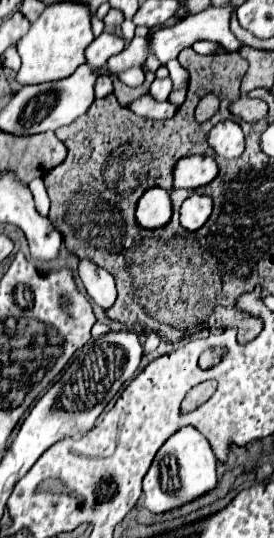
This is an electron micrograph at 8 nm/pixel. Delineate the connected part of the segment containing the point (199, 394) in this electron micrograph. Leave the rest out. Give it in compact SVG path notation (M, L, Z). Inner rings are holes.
M205 381L192 388L185 396L182 402L182 412L190 412L196 406L200 406L202 402L206 402L216 391L217 384L214 381Z

